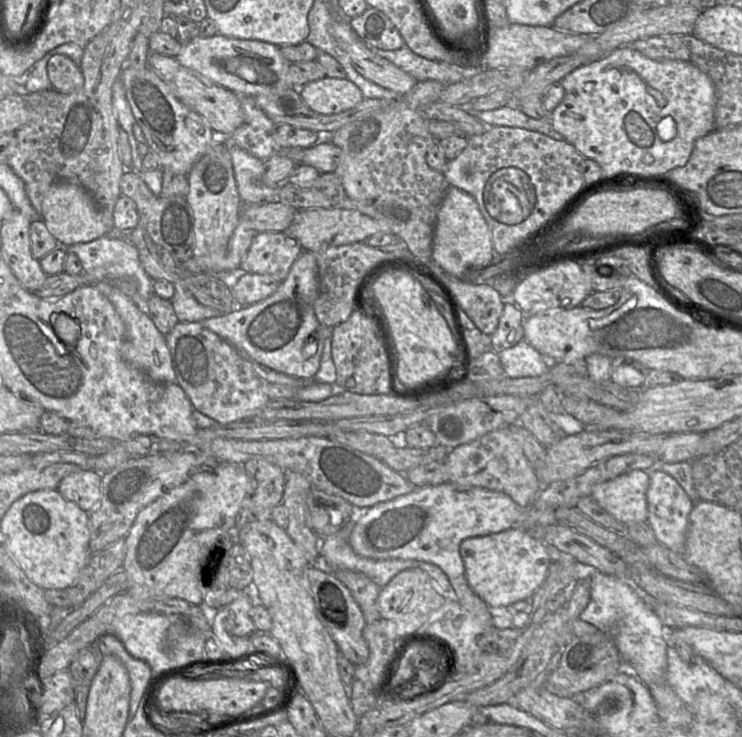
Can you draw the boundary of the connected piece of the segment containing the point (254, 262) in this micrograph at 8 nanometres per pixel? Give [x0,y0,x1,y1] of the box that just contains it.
[240,232,303,282]

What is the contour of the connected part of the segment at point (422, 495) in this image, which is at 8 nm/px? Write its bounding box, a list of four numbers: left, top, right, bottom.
[349,483,522,625]

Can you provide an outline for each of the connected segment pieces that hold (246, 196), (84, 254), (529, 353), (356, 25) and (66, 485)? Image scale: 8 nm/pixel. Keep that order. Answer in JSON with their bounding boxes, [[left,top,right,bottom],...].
[[229,146,279,204],[64,236,153,315],[498,339,562,378],[349,7,404,50],[57,470,101,513]]

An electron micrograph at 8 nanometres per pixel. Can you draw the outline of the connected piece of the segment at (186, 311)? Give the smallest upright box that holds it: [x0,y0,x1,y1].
[171,280,225,322]

